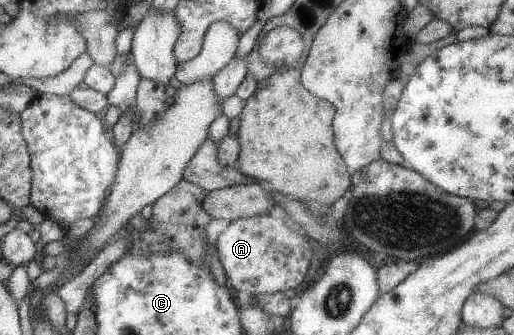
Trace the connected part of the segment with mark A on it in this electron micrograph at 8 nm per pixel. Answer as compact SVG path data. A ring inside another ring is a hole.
M270 215L237 218L231 220L217 236L214 243L217 258L228 284L239 297L254 297L272 292L286 293L304 280L312 250L302 236L288 230L285 220Z

